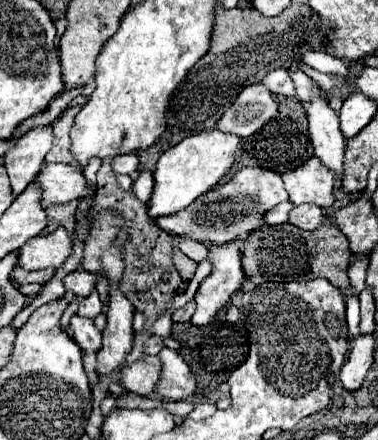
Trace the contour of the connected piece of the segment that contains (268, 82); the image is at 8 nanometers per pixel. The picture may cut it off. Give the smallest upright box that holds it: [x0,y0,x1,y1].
[258,70,294,96]

